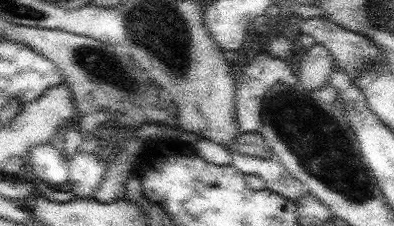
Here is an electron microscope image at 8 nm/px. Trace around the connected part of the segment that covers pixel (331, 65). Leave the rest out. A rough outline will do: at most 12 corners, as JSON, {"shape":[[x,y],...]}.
{"shape":[[328,47],[303,49],[300,81],[310,90],[328,86],[336,60]]}

